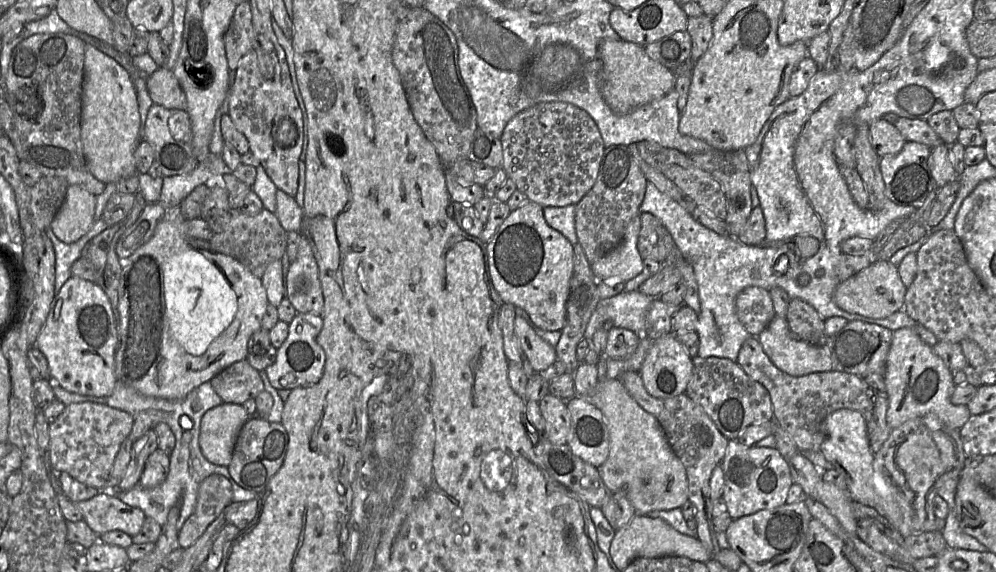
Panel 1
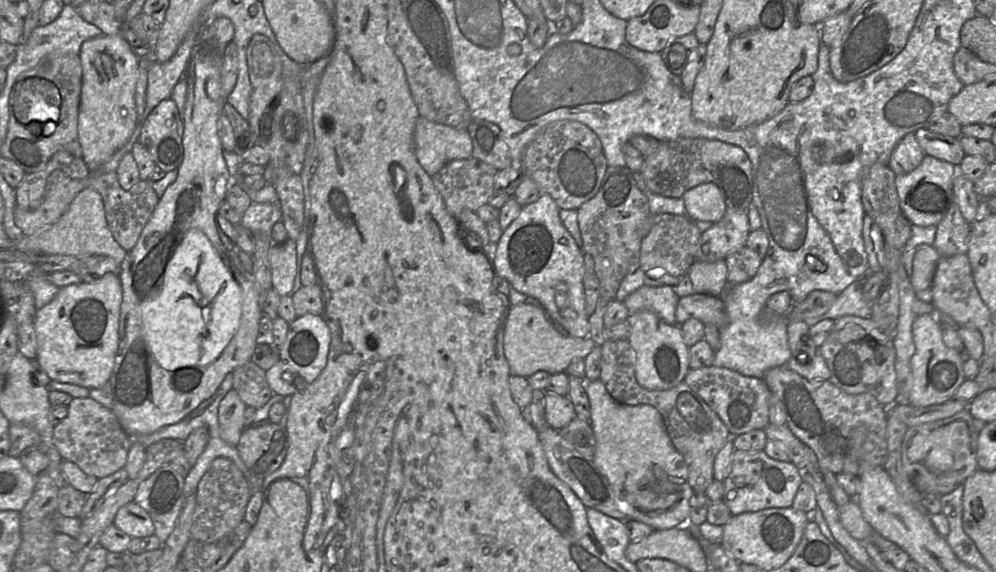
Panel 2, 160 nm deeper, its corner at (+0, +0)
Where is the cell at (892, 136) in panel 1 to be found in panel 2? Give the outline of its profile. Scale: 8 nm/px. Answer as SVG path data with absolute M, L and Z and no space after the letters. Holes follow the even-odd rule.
M908 133L893 149L888 161L888 167L896 175L907 174L921 164L925 155L914 133Z

